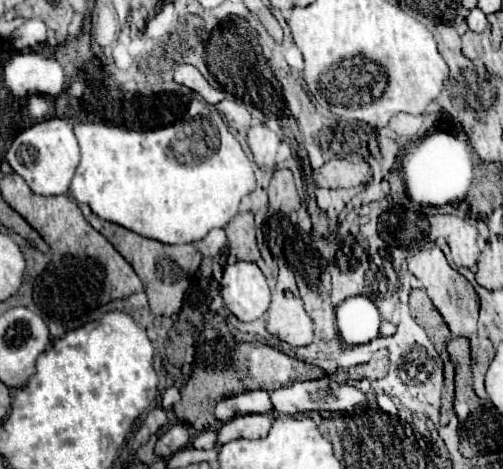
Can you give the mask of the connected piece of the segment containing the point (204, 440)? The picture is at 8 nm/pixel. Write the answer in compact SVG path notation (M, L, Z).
M202 432L202 434L198 434L198 438L194 438L192 446L194 448L210 448L210 446L214 446L214 440L216 440L214 432Z

